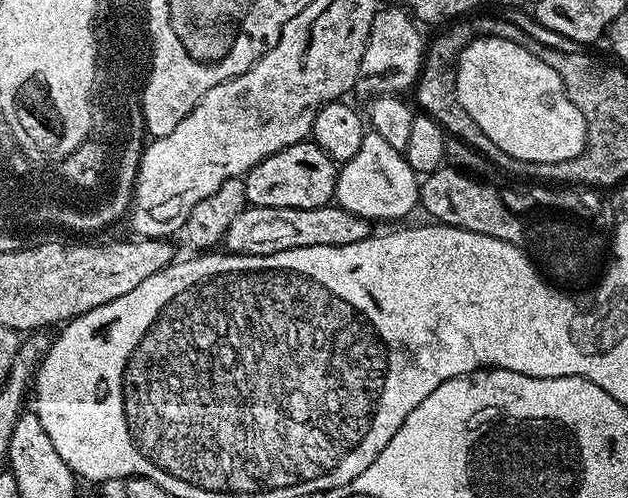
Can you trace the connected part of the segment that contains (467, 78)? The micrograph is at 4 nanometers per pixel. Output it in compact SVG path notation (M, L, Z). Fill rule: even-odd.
M492 35L472 39L455 66L455 92L465 113L481 125L481 133L509 157L526 163L564 163L578 157L587 147L587 122L581 109L573 105L571 92L565 89L557 69L545 65L540 57L533 57L529 49L513 41Z

